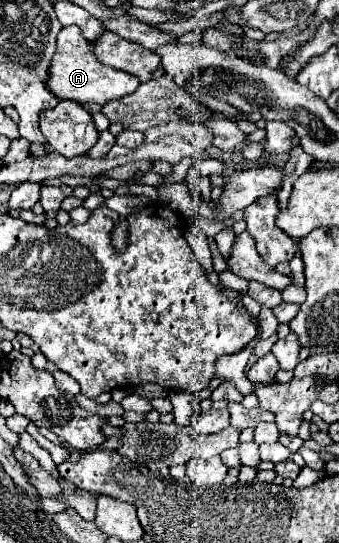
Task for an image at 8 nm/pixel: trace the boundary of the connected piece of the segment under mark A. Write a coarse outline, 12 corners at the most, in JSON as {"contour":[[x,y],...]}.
{"contour":[[62,27],[46,87],[102,107],[140,81],[98,63],[78,27]]}

